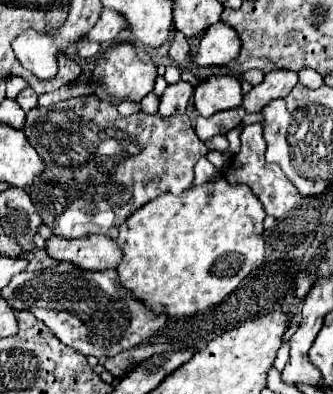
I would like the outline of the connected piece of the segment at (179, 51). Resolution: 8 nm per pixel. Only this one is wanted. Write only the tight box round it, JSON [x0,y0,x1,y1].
[168,32,190,64]

